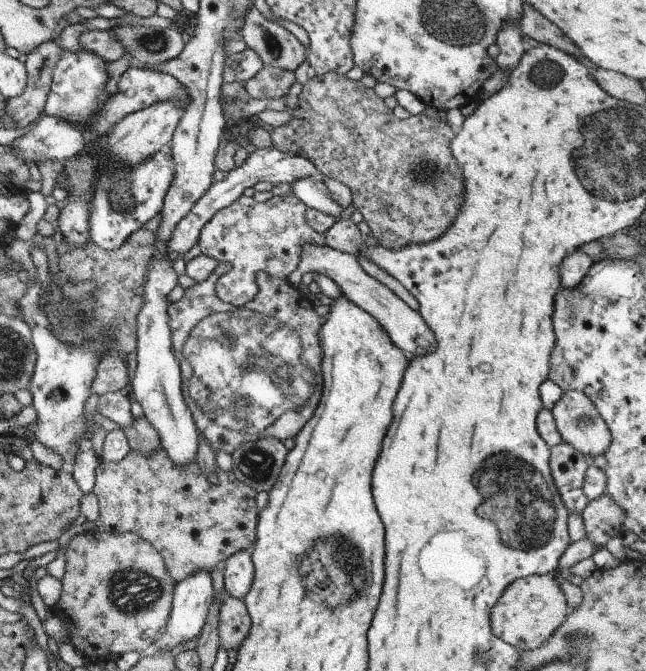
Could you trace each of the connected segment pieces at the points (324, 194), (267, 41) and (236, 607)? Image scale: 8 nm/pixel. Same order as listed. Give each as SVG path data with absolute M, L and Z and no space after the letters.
M297 178L295 182L290 182L292 196L301 200L306 207L318 210L327 216L332 216L336 221L339 220L341 208L337 202L331 200L324 182L319 182L315 178Z
M252 5L239 30L246 48L253 50L263 64L294 71L303 62L306 48L288 30L261 16Z
M226 595L218 612L218 644L226 651L237 649L249 628L250 618L243 600Z

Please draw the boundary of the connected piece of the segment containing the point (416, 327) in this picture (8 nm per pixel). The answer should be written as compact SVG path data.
M303 244L297 267L286 277L286 280L291 285L298 286L301 282L301 275L307 272L323 274L323 276L330 278L351 304L355 304L355 306L361 308L363 312L367 312L369 316L372 316L381 324L381 328L385 330L385 334L393 340L393 344L399 350L409 352L413 356L425 356L425 354L429 354L429 352L435 350L435 338L433 338L431 330L425 326L425 322L421 320L421 316L417 312L413 312L411 308L385 287L385 285L365 273L359 267L357 259L354 256L333 250L325 244L322 246Z

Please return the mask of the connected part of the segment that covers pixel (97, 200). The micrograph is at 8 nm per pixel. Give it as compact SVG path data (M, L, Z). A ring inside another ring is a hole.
M169 147L149 156L137 166L99 162L95 168L91 198L89 198L89 218L87 234L89 239L103 250L117 250L127 236L143 229L143 225L160 212L165 194L173 176L173 160Z

